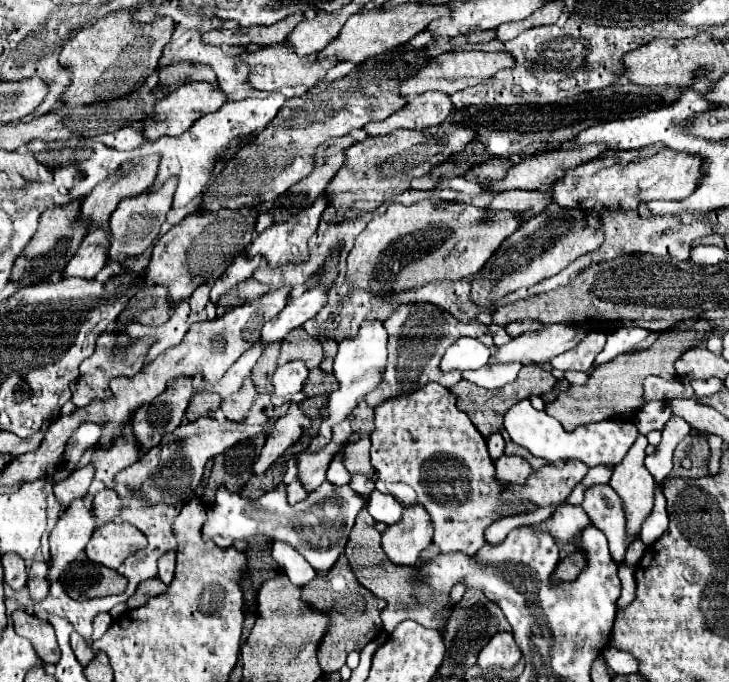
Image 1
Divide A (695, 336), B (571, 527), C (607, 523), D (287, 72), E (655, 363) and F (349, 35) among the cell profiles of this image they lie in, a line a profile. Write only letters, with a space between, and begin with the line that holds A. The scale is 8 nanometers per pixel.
A E
B
C
D
F

